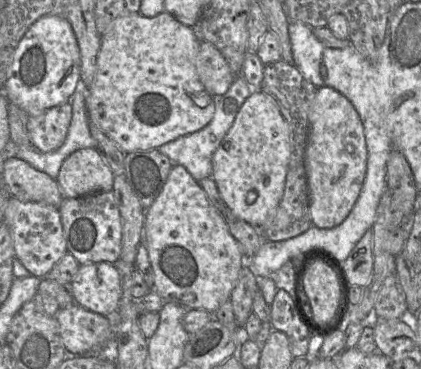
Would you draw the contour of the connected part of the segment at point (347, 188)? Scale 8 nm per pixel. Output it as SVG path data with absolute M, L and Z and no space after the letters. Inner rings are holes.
M317 87L308 118L305 170L312 225L331 229L351 212L361 192L367 170L364 128L351 102L331 87Z

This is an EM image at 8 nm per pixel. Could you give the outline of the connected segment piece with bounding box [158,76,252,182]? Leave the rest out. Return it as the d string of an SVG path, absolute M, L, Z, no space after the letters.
M237 76L228 91L221 97L215 98L216 109L214 116L204 128L160 146L159 151L174 164L185 167L197 182L211 177L214 153L231 128L244 101L251 95L251 86L244 76Z

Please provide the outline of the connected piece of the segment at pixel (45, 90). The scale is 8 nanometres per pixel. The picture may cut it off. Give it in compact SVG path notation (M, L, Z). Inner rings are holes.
M60 16L36 20L19 42L7 72L3 94L29 116L70 101L80 80L81 58L71 24Z

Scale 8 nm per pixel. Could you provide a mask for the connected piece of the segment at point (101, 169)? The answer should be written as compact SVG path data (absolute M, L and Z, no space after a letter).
M96 148L73 152L61 165L57 183L64 198L113 190L114 175Z

